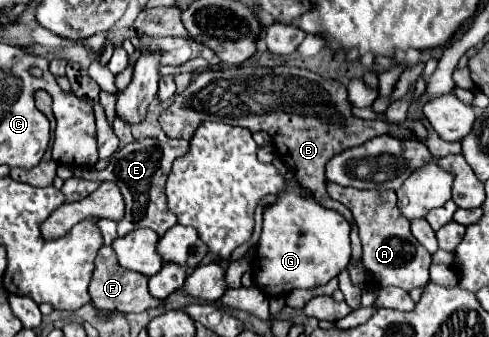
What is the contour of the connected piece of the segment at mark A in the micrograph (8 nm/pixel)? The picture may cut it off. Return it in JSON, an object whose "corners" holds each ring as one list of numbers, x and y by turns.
{"corners":[[329,181,327,193,331,199,341,201,345,207,351,209,363,243,363,267,377,277,381,287,395,285,405,291,411,291,415,287,423,287,429,283,431,253,411,235,409,221,401,215,397,207,395,191,361,191,355,187,343,187]]}

